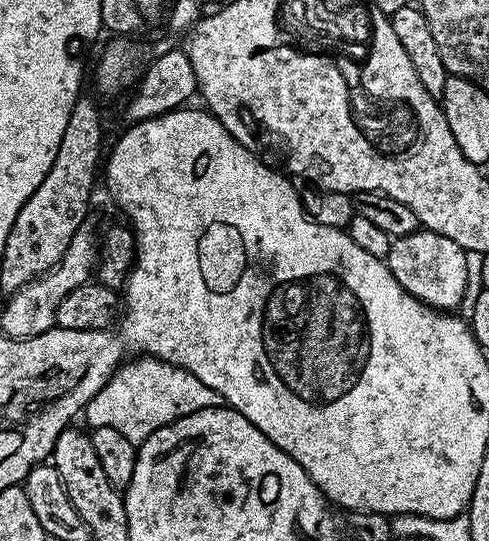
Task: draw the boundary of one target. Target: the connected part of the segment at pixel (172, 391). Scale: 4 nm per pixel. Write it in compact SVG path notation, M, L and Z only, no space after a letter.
M131 357L113 372L107 384L87 403L86 426L91 429L117 429L117 433L138 445L157 433L157 429L181 417L189 417L189 413L221 406L224 406L221 393L209 389L209 385L204 385L202 381L197 381L193 373L160 359Z

